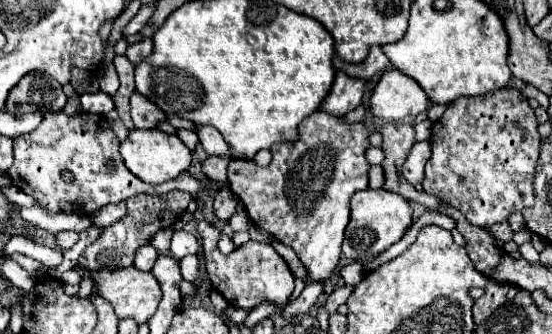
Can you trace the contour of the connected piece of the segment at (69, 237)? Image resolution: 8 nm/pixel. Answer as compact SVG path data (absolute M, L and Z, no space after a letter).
M62 231L56 235L56 243L62 251L68 251L78 243L78 233L76 231Z

